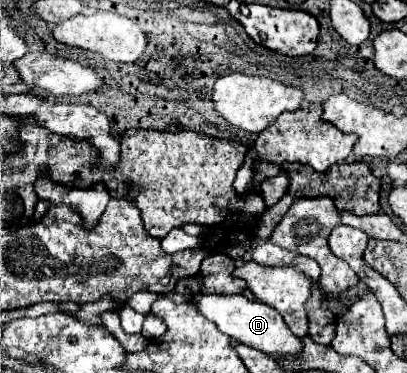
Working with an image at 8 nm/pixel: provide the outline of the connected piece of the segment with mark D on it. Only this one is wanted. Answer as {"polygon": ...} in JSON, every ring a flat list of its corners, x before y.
{"polygon":[[204,291,192,293,190,301,198,307,198,311,208,321,214,321,222,333,226,333,228,337,232,337,232,339,236,339,236,341,240,341,248,347,264,351,272,357,276,357,276,355,280,355,280,357,296,355,302,349,300,339,294,337,294,333,290,333,282,315,278,315,278,311,274,311,270,305,250,301,244,295,208,295]]}

